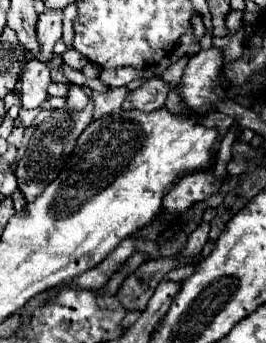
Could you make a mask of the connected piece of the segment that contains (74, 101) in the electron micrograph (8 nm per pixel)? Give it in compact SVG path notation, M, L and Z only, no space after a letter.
M71 86L69 88L69 94L67 94L67 104L69 104L69 110L71 112L81 112L89 104L89 98L81 90L81 86Z

